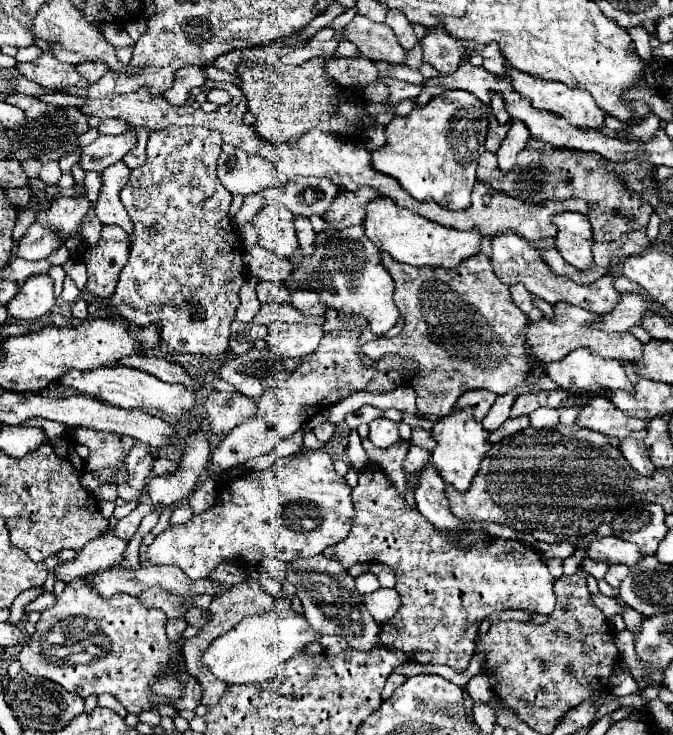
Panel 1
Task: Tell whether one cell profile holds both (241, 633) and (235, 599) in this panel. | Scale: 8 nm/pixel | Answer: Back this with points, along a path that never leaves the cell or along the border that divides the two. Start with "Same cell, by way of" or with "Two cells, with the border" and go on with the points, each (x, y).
Two cells, with the border (206, 651), (217, 637), (233, 629), (239, 621), (245, 620), (245, 617), (268, 613), (274, 608)

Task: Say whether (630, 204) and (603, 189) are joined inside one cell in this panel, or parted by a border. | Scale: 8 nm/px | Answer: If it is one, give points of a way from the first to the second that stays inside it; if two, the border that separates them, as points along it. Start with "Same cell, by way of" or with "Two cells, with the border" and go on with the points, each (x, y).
Same cell, by way of (625, 200)

